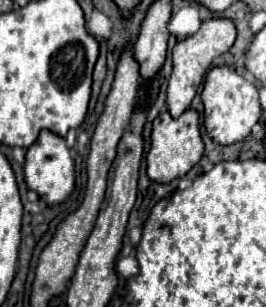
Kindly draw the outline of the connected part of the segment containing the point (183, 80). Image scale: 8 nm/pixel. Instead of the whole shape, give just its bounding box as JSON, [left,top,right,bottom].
[167,19,235,119]

